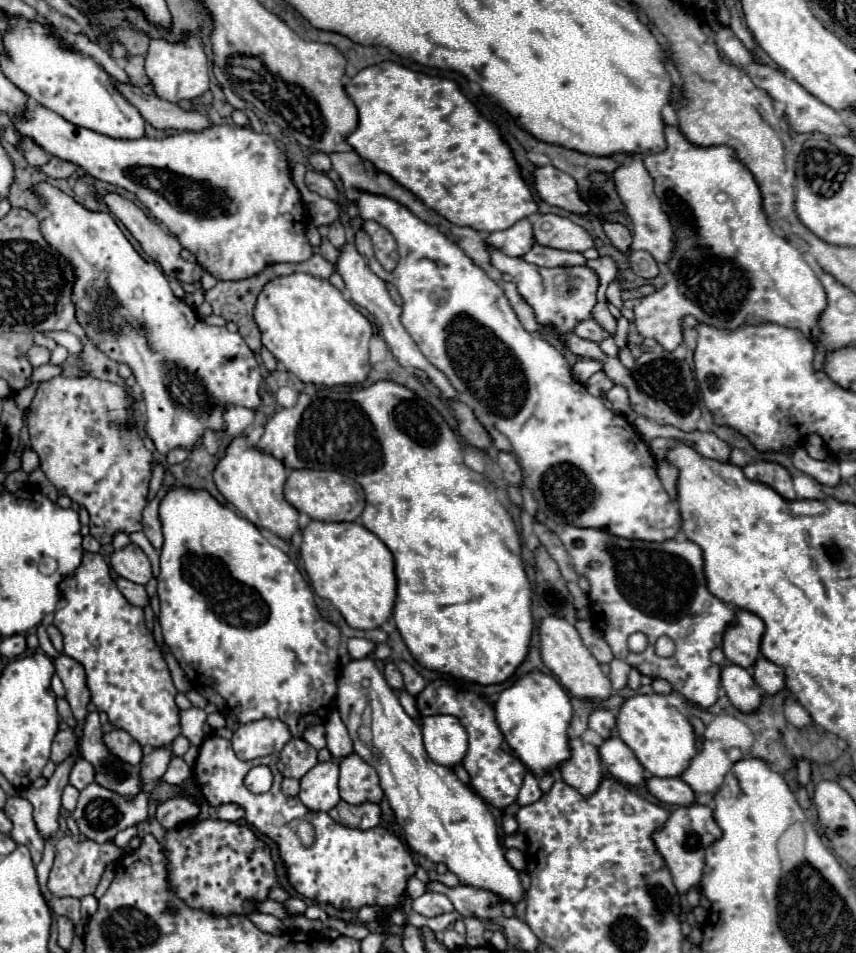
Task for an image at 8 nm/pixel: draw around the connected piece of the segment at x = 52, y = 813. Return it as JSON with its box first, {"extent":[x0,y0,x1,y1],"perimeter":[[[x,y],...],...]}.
{"extent":[20,754,80,838],"perimeter":[[[74,754],[72,760],[64,760],[64,764],[58,764],[56,772],[52,774],[52,778],[44,788],[26,788],[20,792],[34,806],[34,822],[44,838],[54,836],[58,830],[62,790],[68,784],[68,776],[76,760],[80,760],[80,754]]]}

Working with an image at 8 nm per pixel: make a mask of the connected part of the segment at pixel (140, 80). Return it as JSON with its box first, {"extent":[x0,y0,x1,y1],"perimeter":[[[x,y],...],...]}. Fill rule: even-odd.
{"extent":[124,56,150,88],"perimeter":[[[142,56],[130,58],[130,60],[124,64],[124,70],[126,70],[126,74],[128,74],[128,80],[130,80],[134,86],[138,86],[138,88],[142,88],[142,86],[146,86],[146,84],[150,82],[148,76],[146,76],[146,72],[144,72],[144,58],[142,58]]]}

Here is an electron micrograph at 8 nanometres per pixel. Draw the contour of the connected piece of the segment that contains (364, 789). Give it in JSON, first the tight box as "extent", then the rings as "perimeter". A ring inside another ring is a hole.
{"extent":[340,754,384,806],"perimeter":[[[350,754],[340,764],[340,798],[352,806],[366,802],[380,804],[384,792],[378,782],[376,770],[366,764],[358,754]]]}

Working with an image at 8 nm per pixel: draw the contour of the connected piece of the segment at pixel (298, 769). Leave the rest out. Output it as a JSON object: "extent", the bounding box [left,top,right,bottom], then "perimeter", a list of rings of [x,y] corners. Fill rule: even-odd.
{"extent":[278,738,318,778],"perimeter":[[[292,738],[280,752],[278,770],[288,778],[302,778],[310,768],[318,764],[316,750],[302,738]]]}

